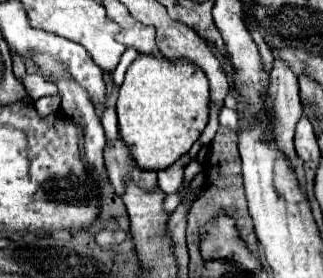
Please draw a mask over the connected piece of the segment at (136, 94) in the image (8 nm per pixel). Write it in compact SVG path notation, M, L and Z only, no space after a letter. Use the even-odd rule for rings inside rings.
M139 55L127 69L125 81L119 87L119 99L117 99L117 117L119 117L119 135L121 141L129 147L129 153L139 169L167 169L177 159L181 159L191 145L199 139L201 131L207 125L209 117L209 81L205 73L187 63L187 61L167 61L163 57L151 57L151 55Z

